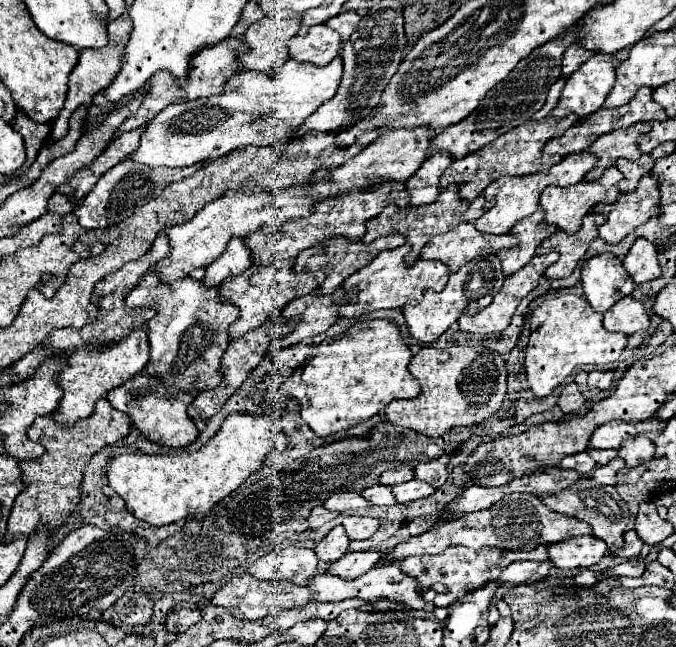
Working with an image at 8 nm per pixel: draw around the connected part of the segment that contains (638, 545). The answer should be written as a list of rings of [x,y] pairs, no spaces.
[[[629,530],[625,534],[625,548],[619,550],[619,560],[629,560],[631,556],[637,556],[643,548],[643,540],[639,540],[635,530]]]

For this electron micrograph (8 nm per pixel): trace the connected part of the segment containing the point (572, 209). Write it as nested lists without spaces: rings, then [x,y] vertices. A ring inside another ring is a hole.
[[[611,166],[603,172],[603,176],[599,180],[593,180],[593,182],[583,180],[575,186],[567,186],[567,188],[555,188],[555,186],[545,188],[541,192],[541,210],[545,214],[543,216],[545,224],[553,224],[553,226],[557,226],[559,230],[563,230],[567,234],[575,234],[581,228],[581,220],[591,210],[591,206],[595,206],[599,202],[603,202],[603,204],[615,202],[619,198],[617,184],[619,184],[621,178],[623,178],[623,174],[619,174],[619,170],[615,166]]]

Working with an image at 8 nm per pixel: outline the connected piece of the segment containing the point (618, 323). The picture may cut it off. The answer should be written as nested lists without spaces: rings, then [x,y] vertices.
[[[627,296],[627,298],[619,300],[603,316],[605,316],[603,326],[609,332],[623,332],[623,334],[631,336],[639,330],[649,328],[649,316],[647,316],[643,304],[639,300],[635,300],[633,296]]]

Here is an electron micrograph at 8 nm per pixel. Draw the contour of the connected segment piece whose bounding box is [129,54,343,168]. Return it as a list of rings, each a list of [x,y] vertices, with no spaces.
[[[341,54],[327,66],[299,64],[287,60],[285,64],[265,72],[241,72],[227,82],[225,92],[193,102],[171,104],[147,122],[141,136],[139,150],[129,156],[147,166],[183,168],[201,160],[215,160],[241,146],[273,146],[285,144],[295,130],[315,112],[323,102],[335,96],[343,74]]]

